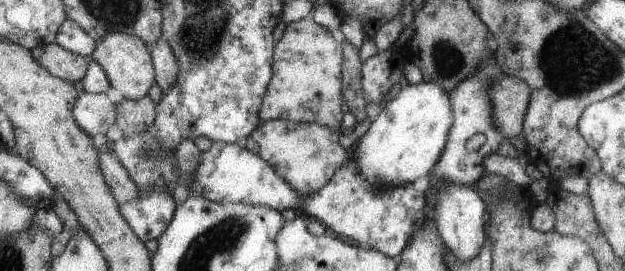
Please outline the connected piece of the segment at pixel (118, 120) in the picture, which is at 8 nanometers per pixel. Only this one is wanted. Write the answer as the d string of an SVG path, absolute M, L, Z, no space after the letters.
M123 98L115 106L115 126L121 131L122 137L131 138L141 132L147 132L155 119L155 104L148 98L139 98L132 100Z

